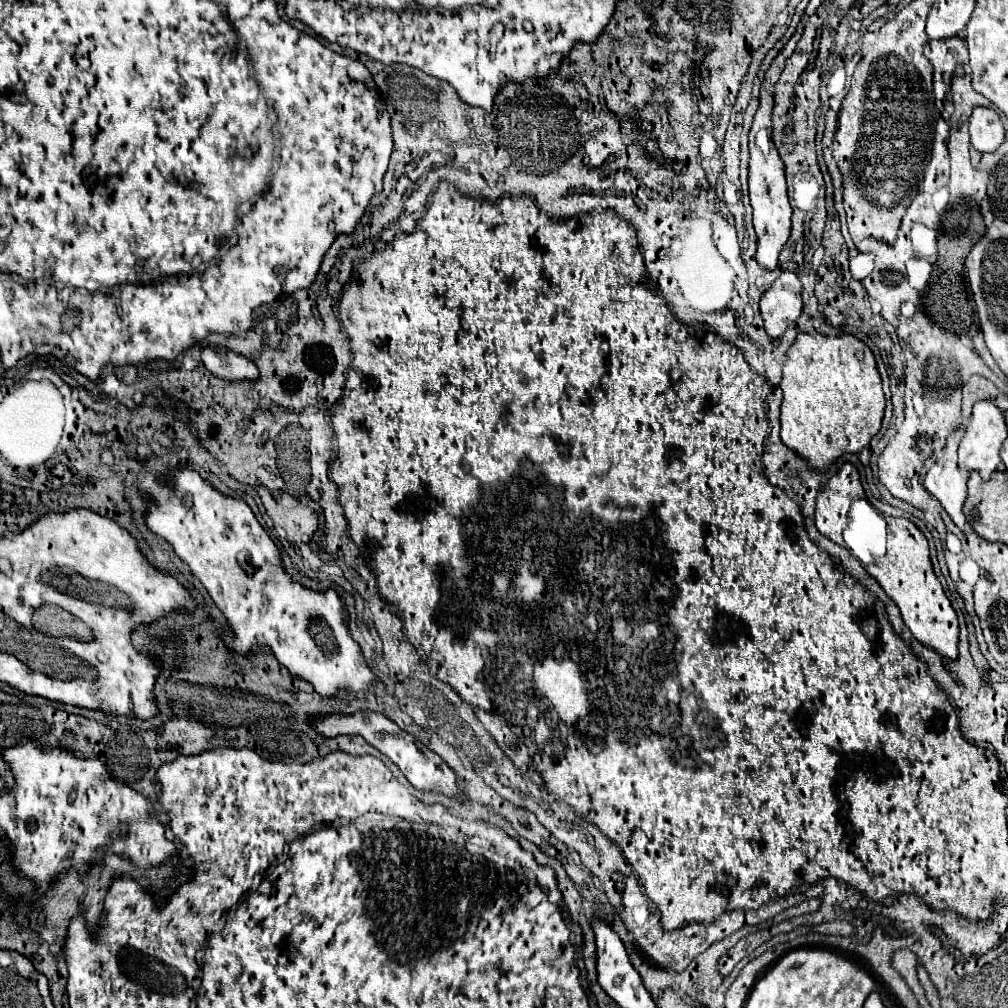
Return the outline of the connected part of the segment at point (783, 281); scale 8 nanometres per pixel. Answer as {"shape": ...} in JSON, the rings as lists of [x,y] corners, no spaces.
{"shape":[[[783,271],[781,277],[777,277],[763,293],[759,307],[767,335],[779,339],[787,331],[789,323],[797,321],[803,309],[799,277],[791,271]]]}

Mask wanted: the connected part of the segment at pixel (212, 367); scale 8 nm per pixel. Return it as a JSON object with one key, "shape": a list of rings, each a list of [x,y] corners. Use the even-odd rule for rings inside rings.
{"shape":[[[203,347],[201,361],[209,373],[213,373],[219,379],[227,381],[257,381],[259,371],[253,361],[245,359],[243,355],[223,351],[219,347]]]}

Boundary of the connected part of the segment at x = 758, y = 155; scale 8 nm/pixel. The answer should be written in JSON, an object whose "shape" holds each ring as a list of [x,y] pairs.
{"shape":[[[775,73],[775,77],[763,77],[759,109],[755,113],[753,127],[749,131],[749,199],[751,199],[751,207],[753,207],[753,227],[757,233],[755,259],[767,271],[773,271],[777,267],[779,253],[785,247],[789,233],[791,233],[791,205],[787,199],[785,169],[783,169],[783,161],[771,141],[773,87],[775,87],[777,79],[779,79],[779,73]]]}

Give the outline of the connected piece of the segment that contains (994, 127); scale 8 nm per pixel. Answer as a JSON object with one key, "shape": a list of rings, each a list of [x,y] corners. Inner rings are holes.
{"shape":[[[975,107],[969,123],[971,147],[979,153],[993,153],[1005,141],[1005,129],[999,115],[987,107]]]}

